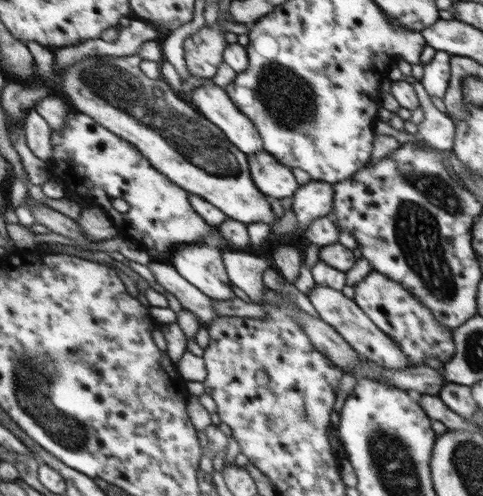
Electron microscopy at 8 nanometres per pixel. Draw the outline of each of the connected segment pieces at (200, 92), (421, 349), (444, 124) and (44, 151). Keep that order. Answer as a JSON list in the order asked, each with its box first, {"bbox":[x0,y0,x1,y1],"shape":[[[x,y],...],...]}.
[{"bbox":[192,78,264,154],"shape":[[[200,78],[202,84],[198,88],[193,88],[194,94],[192,94],[192,103],[195,103],[195,108],[206,119],[210,119],[216,126],[219,126],[220,130],[224,132],[224,135],[231,140],[232,144],[243,151],[244,154],[254,154],[256,152],[264,152],[264,144],[262,138],[252,121],[248,119],[237,107],[232,100],[227,96],[225,89],[217,86],[212,79]]]},{"bbox":[354,271,456,366],"shape":[[[370,271],[362,281],[354,285],[354,302],[370,317],[370,320],[390,335],[409,357],[410,366],[424,365],[426,357],[437,357],[443,363],[450,361],[456,352],[454,330],[444,326],[432,311],[406,286],[394,282],[381,272]]]},{"bbox":[412,81,456,152],"shape":[[[420,81],[412,86],[425,115],[424,120],[417,124],[418,138],[432,149],[451,152],[454,147],[454,133],[456,133],[455,122],[446,113],[442,113],[432,106],[432,102],[430,102],[430,98],[428,98]]]},{"bbox":[22,109,53,167],"shape":[[[31,109],[25,113],[26,117],[24,117],[22,123],[26,146],[38,159],[43,160],[46,164],[50,164],[49,167],[53,166],[52,130],[50,125],[36,110]]]}]

